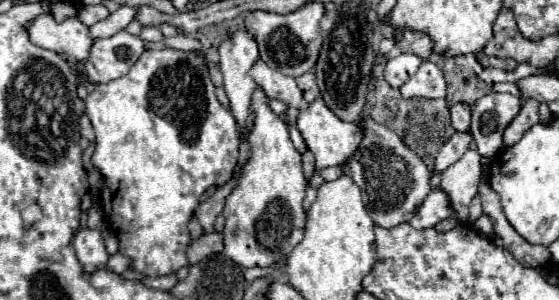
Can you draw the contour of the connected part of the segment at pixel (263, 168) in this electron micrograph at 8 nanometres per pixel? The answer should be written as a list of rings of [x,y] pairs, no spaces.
[[[256,87],[254,95],[252,95],[250,111],[254,115],[254,125],[252,125],[250,137],[248,137],[250,157],[244,163],[238,185],[228,195],[226,207],[222,211],[222,215],[226,219],[226,227],[222,233],[224,235],[224,255],[228,255],[234,263],[238,263],[244,269],[268,267],[268,265],[284,259],[300,243],[300,239],[304,235],[304,221],[306,221],[302,201],[304,201],[306,185],[308,185],[308,181],[302,175],[302,157],[290,139],[288,125],[272,111],[270,99],[264,95],[264,89]]]

